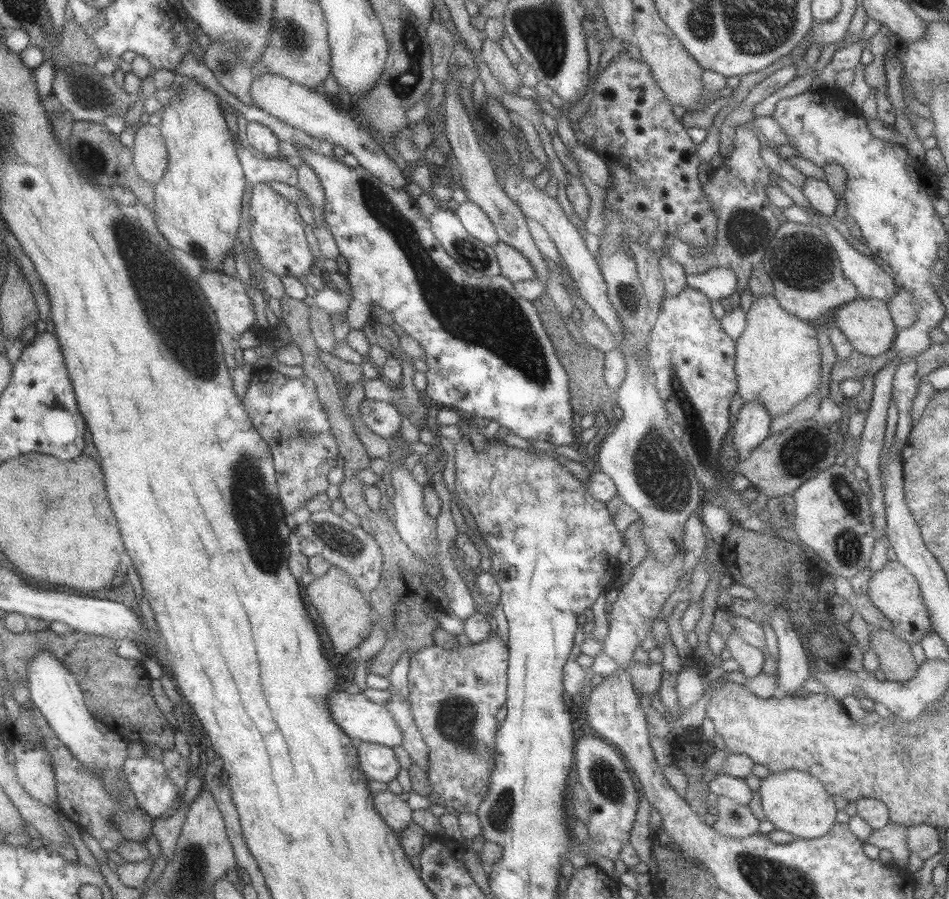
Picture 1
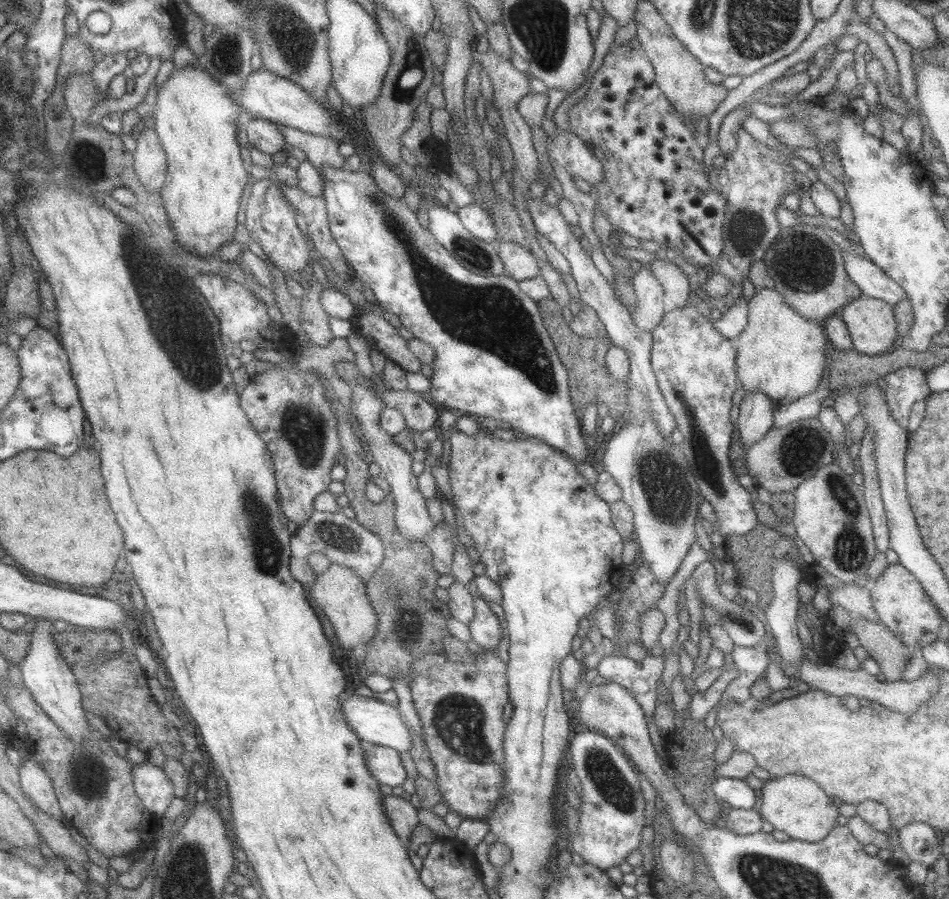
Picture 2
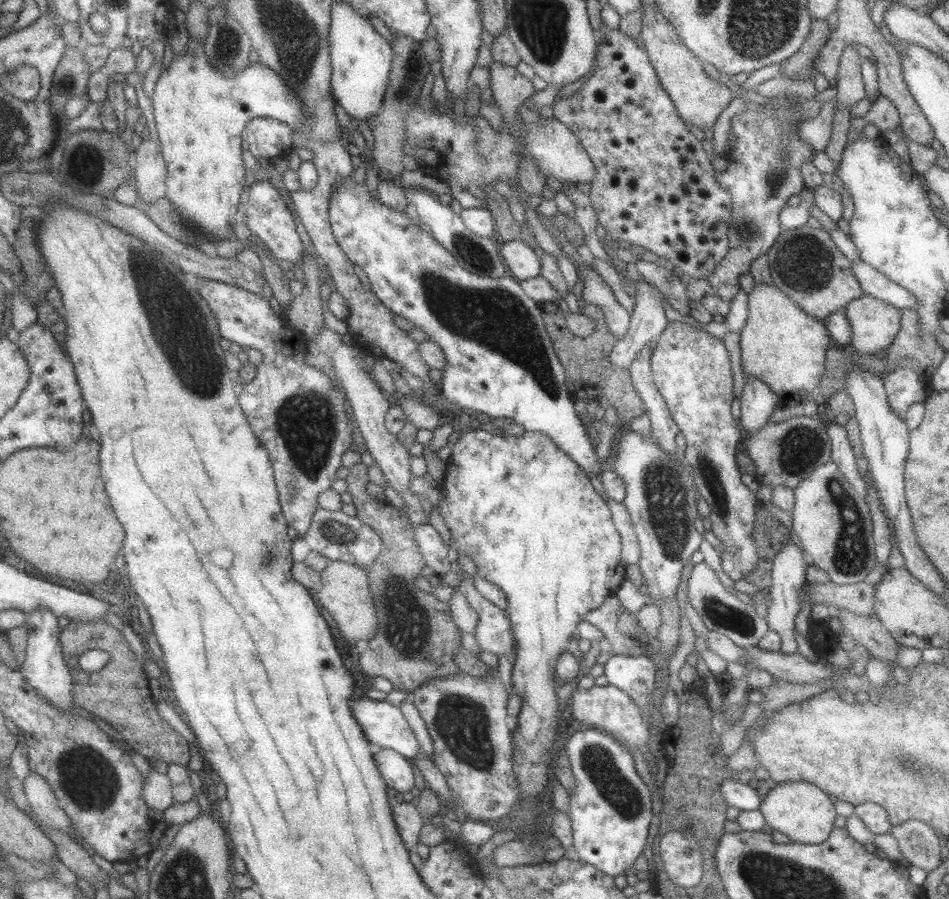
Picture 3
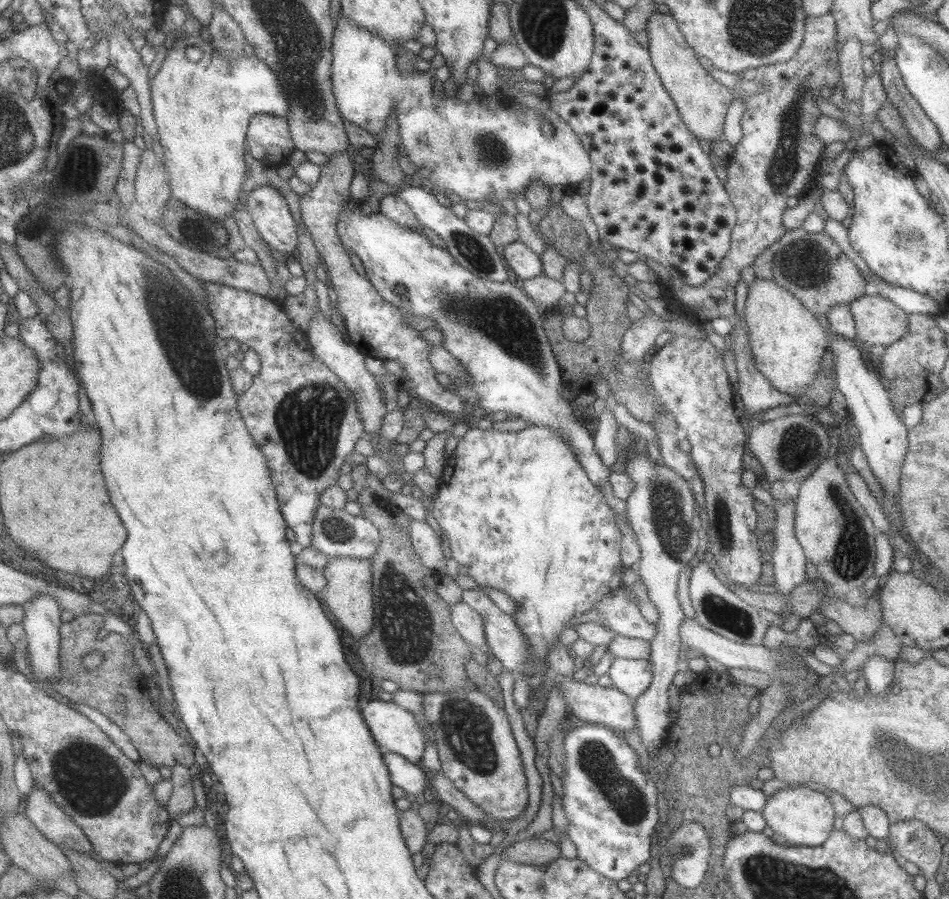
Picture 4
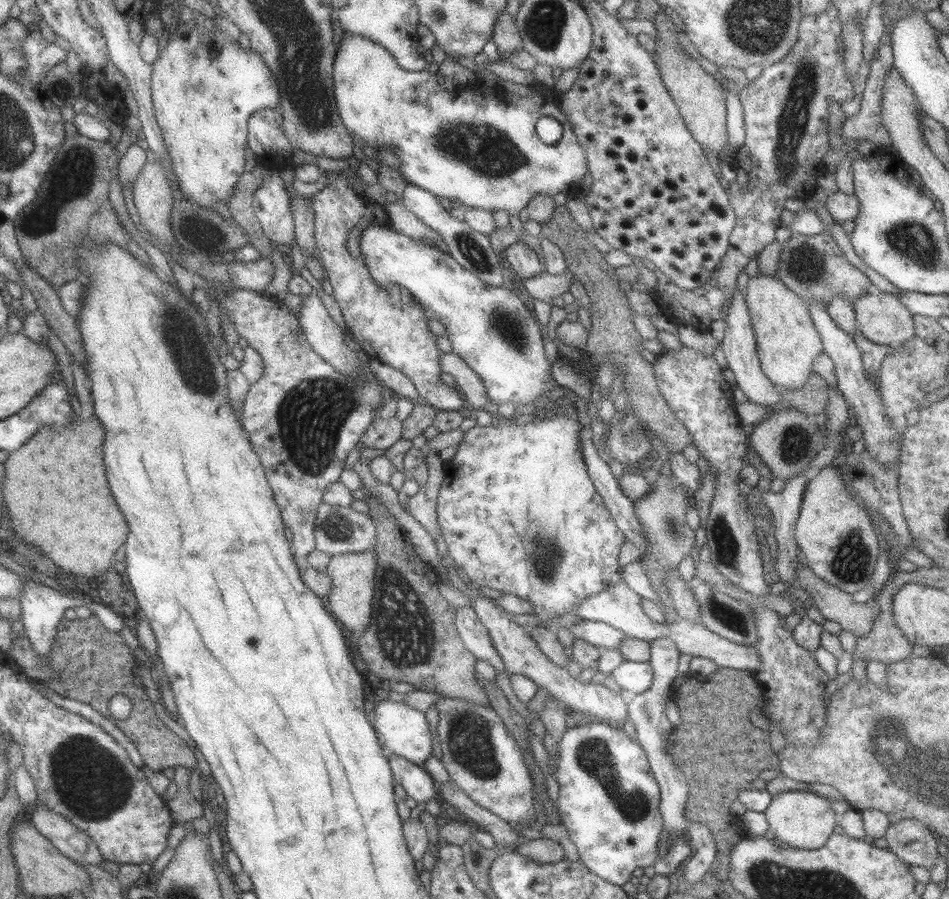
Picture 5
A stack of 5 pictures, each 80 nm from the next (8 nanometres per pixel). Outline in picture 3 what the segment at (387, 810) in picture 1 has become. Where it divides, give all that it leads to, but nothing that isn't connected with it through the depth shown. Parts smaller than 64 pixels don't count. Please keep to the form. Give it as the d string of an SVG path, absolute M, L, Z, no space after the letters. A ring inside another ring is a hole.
M391 800L391 812L393 821L397 826L397 832L407 849L416 846L418 843L419 829L423 828L424 823L421 814L416 807L409 801L396 802Z

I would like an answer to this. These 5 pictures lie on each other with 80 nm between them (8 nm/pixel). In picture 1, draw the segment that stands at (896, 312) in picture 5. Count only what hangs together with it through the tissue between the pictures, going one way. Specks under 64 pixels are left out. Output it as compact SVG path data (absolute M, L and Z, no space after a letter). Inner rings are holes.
M853 299L837 307L833 312L834 325L847 339L849 345L859 354L870 357L879 356L887 350L891 350L897 328L893 324L890 312L886 307L885 301L879 299Z

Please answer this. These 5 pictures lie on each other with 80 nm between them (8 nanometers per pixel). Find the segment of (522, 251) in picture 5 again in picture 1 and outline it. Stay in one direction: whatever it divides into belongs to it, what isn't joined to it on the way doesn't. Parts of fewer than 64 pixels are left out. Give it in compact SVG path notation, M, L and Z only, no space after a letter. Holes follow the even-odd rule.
M498 242L493 246L499 265L500 275L509 282L534 280L535 273L531 265L522 257L520 252Z

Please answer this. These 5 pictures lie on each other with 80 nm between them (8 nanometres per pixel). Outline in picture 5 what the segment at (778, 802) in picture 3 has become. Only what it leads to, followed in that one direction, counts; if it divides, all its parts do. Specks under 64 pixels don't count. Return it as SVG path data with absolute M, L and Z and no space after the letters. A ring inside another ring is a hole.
M812 790L773 791L771 802L762 813L765 815L769 830L783 843L783 846L796 849L821 848L833 834L833 828L838 823L838 814L830 807L829 802Z

